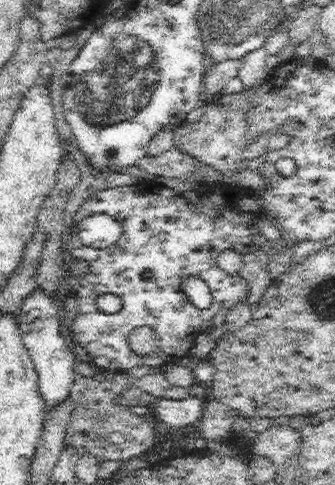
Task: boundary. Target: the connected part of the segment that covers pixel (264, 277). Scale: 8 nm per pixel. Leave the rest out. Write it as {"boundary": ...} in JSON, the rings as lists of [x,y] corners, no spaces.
{"boundary":[[[259,247],[243,254],[243,267],[238,275],[248,285],[246,300],[252,308],[256,307],[262,294],[264,294],[264,290],[270,285],[270,277],[266,268],[269,256],[272,254],[272,251],[266,251]]]}

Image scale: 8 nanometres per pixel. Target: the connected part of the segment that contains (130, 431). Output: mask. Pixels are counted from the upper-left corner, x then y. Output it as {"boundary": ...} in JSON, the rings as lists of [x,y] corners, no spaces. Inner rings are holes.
{"boundary":[[[140,363],[134,369],[118,372],[112,380],[95,381],[90,377],[75,375],[69,396],[77,402],[72,426],[66,434],[68,444],[74,445],[80,454],[97,455],[99,461],[122,461],[147,453],[157,445],[154,434],[155,421],[152,416],[136,416],[132,414],[127,402],[117,403],[116,396],[122,395],[133,384],[137,377],[152,373],[154,366]]]}

